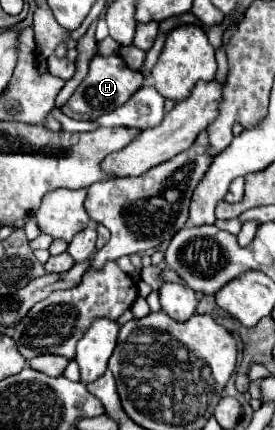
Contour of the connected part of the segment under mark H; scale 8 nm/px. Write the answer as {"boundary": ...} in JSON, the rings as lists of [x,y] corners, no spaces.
{"boundary":[[[94,55],[90,61],[90,71],[88,77],[80,83],[80,87],[74,91],[74,95],[64,103],[64,107],[60,109],[64,115],[78,119],[78,121],[90,121],[96,119],[104,113],[110,113],[114,109],[118,109],[120,105],[124,105],[130,95],[142,87],[144,77],[138,71],[132,71],[126,61],[120,55]]]}

